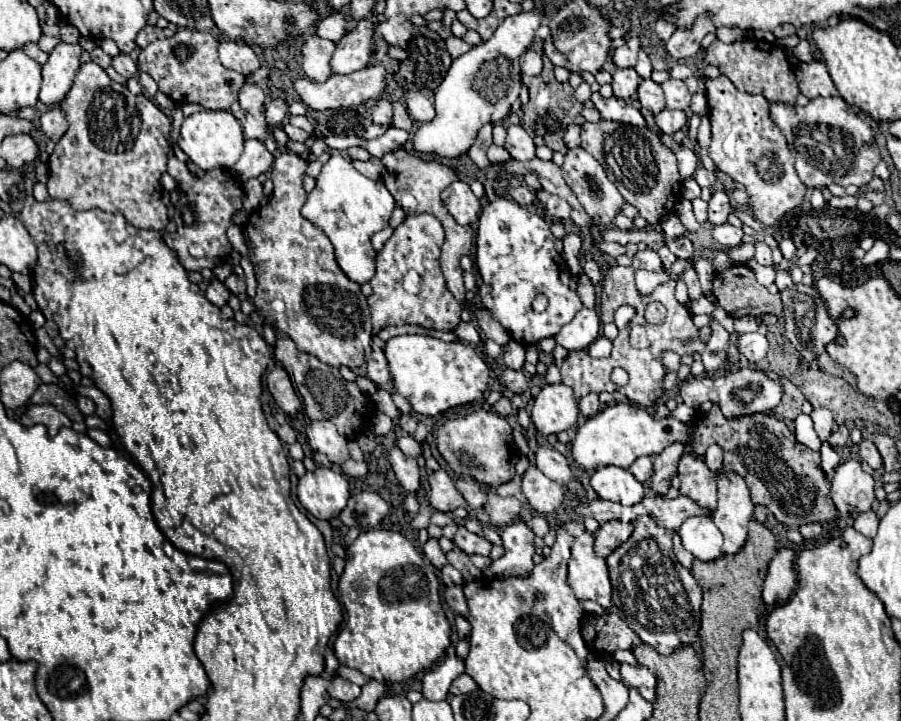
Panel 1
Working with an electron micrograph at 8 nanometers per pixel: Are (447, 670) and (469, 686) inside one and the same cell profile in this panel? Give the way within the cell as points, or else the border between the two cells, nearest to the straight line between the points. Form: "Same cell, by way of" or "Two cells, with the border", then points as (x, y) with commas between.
Two cells, with the border (450, 695), (449, 688), (451, 687), (453, 680), (461, 676), (461, 674), (465, 673)

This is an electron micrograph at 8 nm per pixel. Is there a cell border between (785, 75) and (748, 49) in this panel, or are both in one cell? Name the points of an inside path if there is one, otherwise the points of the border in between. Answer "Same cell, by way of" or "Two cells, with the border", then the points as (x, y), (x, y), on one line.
Same cell, by way of (766, 61)

